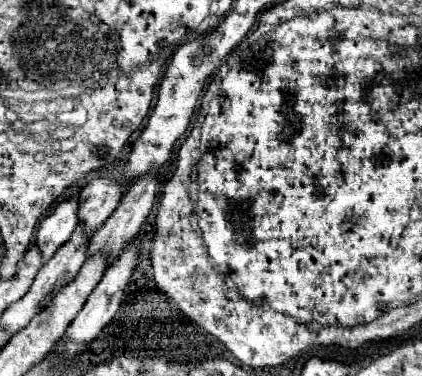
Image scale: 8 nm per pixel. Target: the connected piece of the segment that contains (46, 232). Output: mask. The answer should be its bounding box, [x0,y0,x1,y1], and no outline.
[36,196,78,264]

